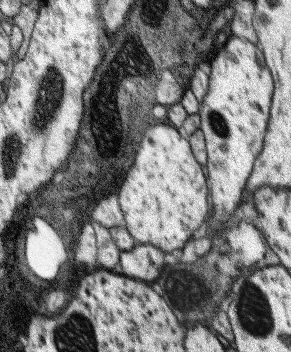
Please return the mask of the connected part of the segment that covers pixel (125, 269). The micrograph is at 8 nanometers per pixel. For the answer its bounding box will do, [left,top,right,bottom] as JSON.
[119,243,165,283]

